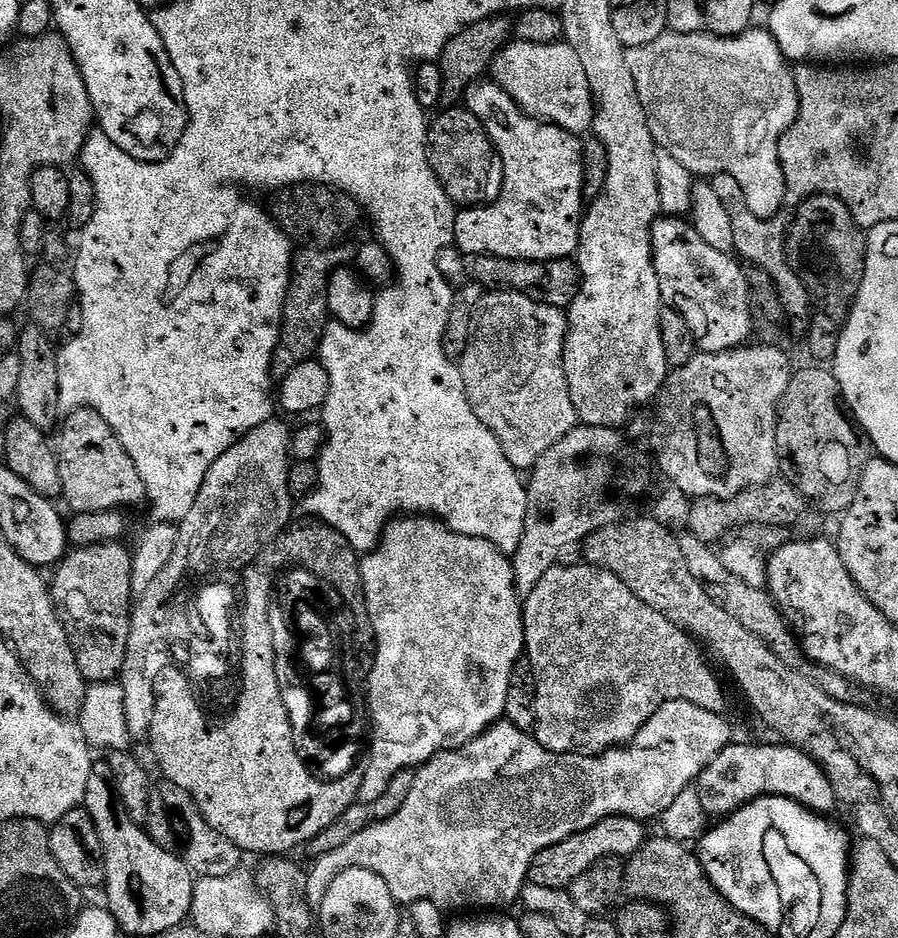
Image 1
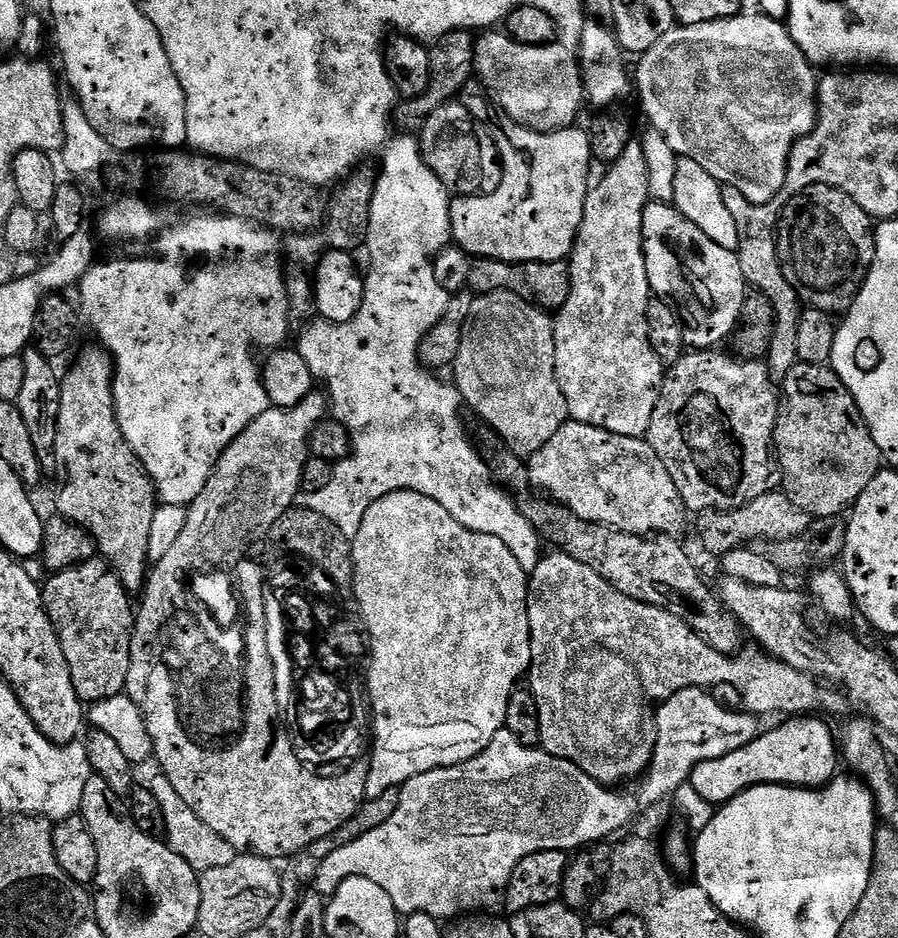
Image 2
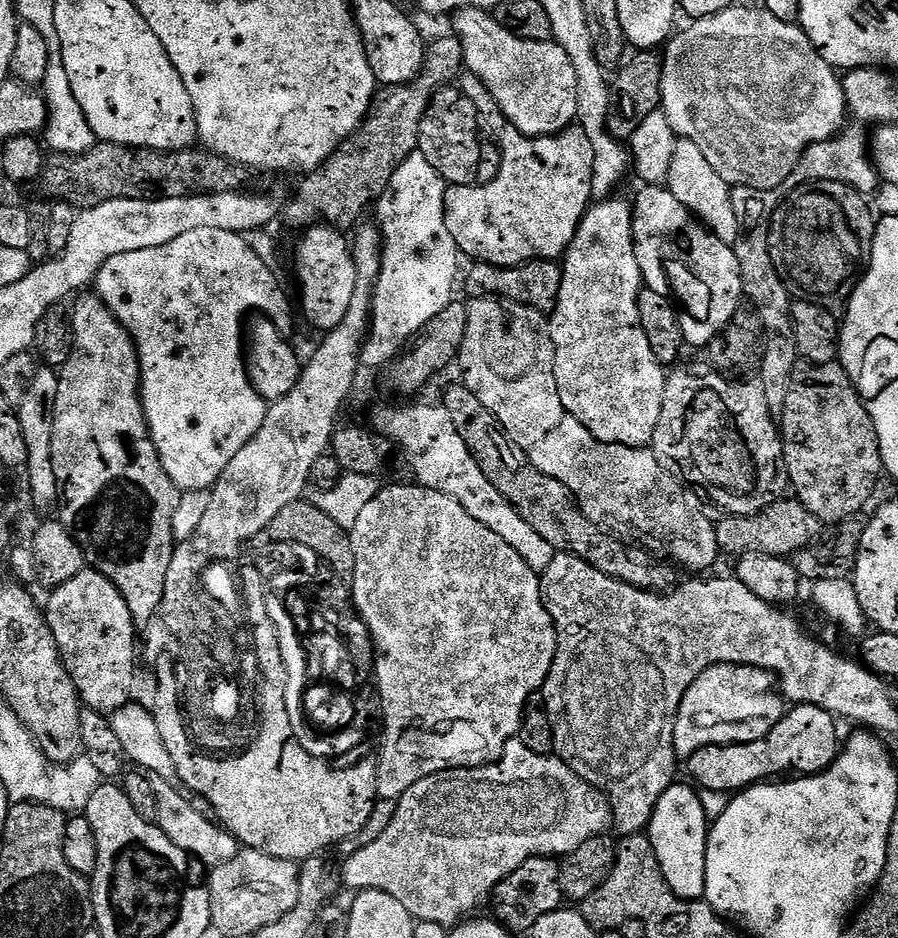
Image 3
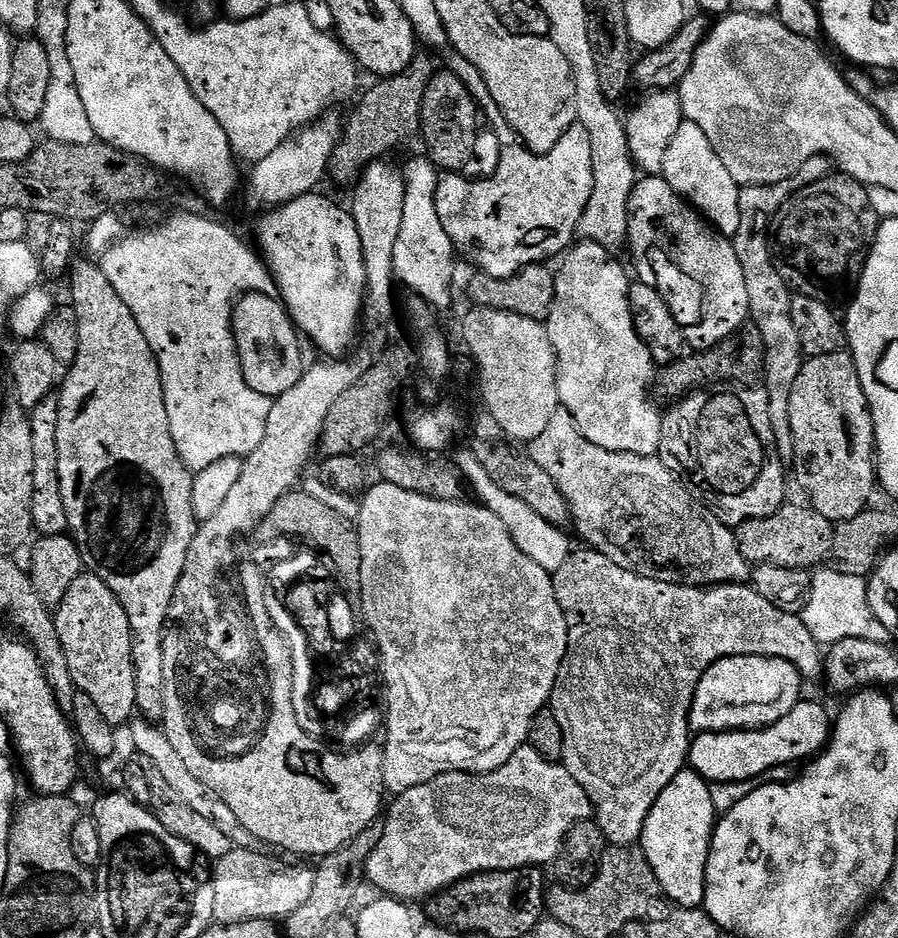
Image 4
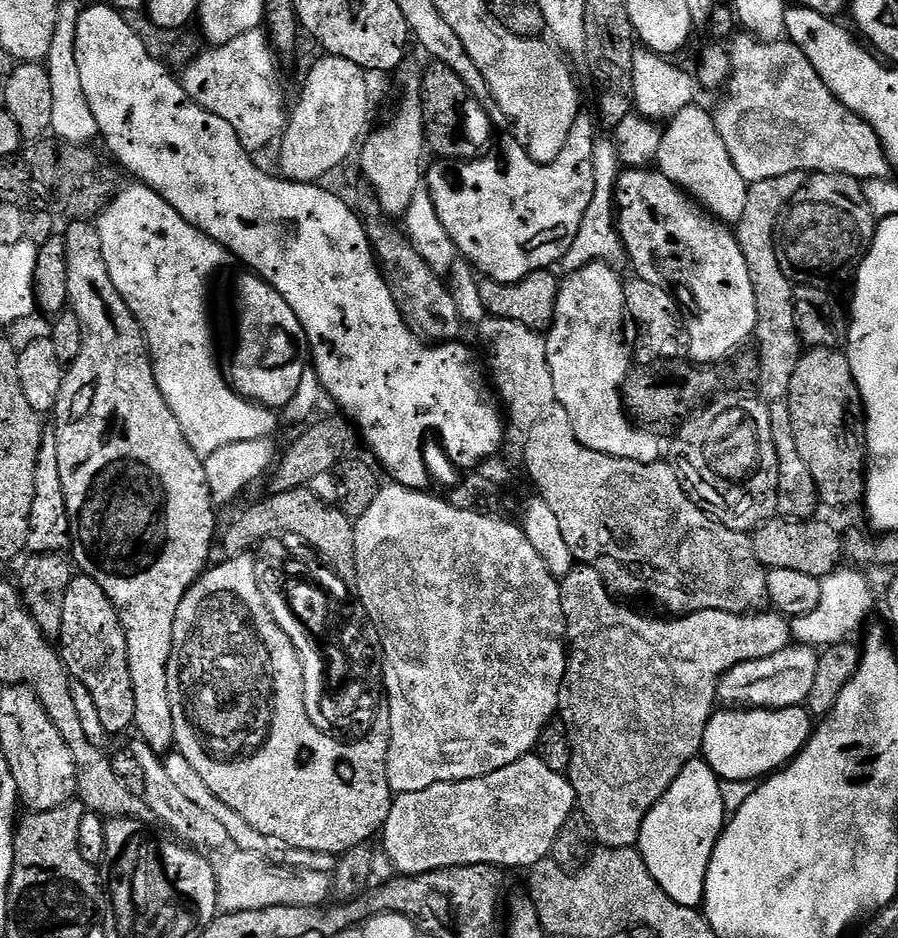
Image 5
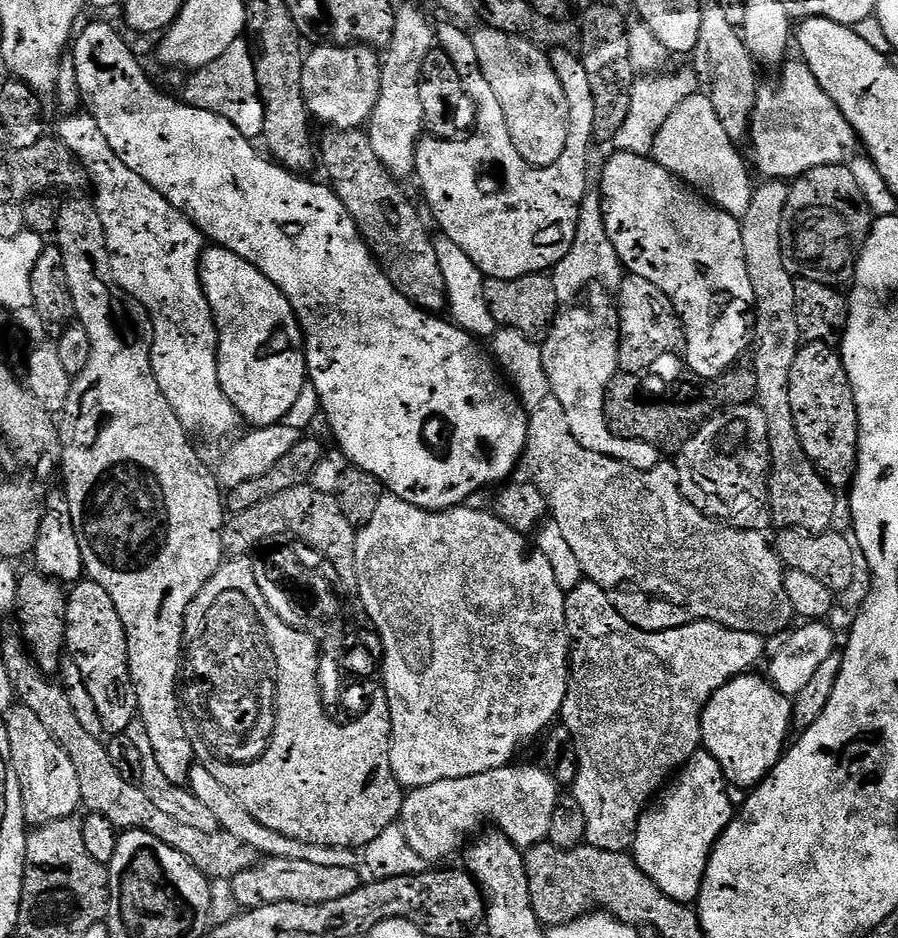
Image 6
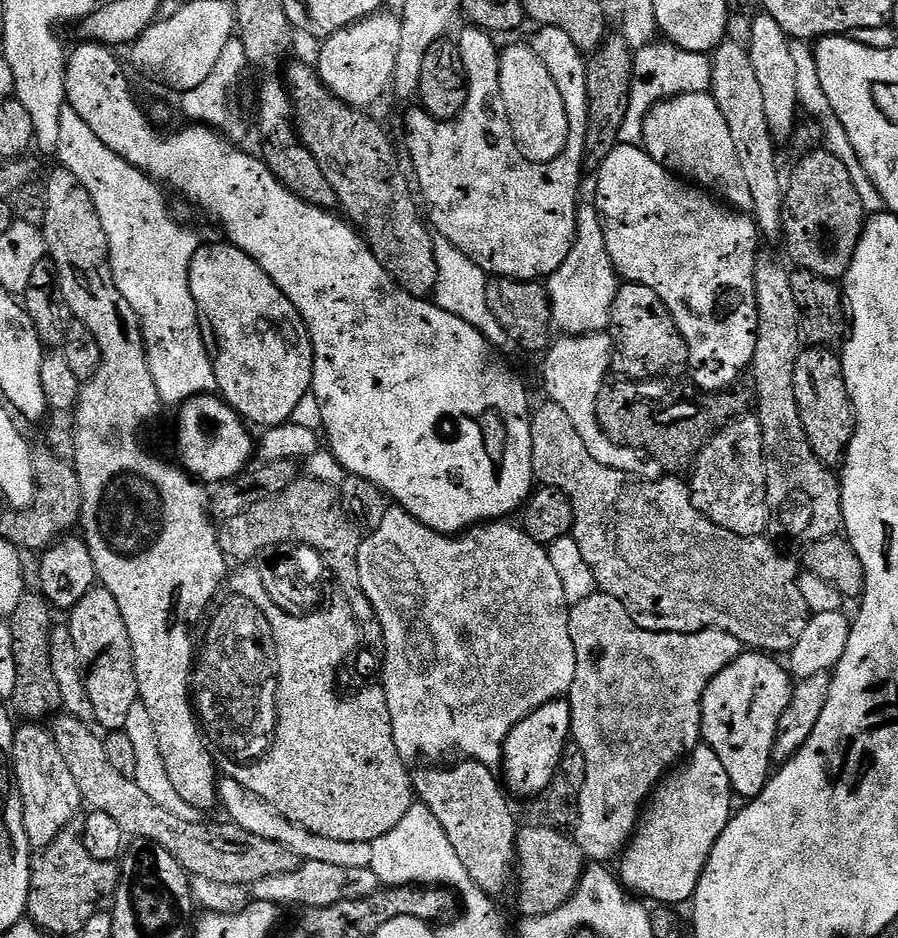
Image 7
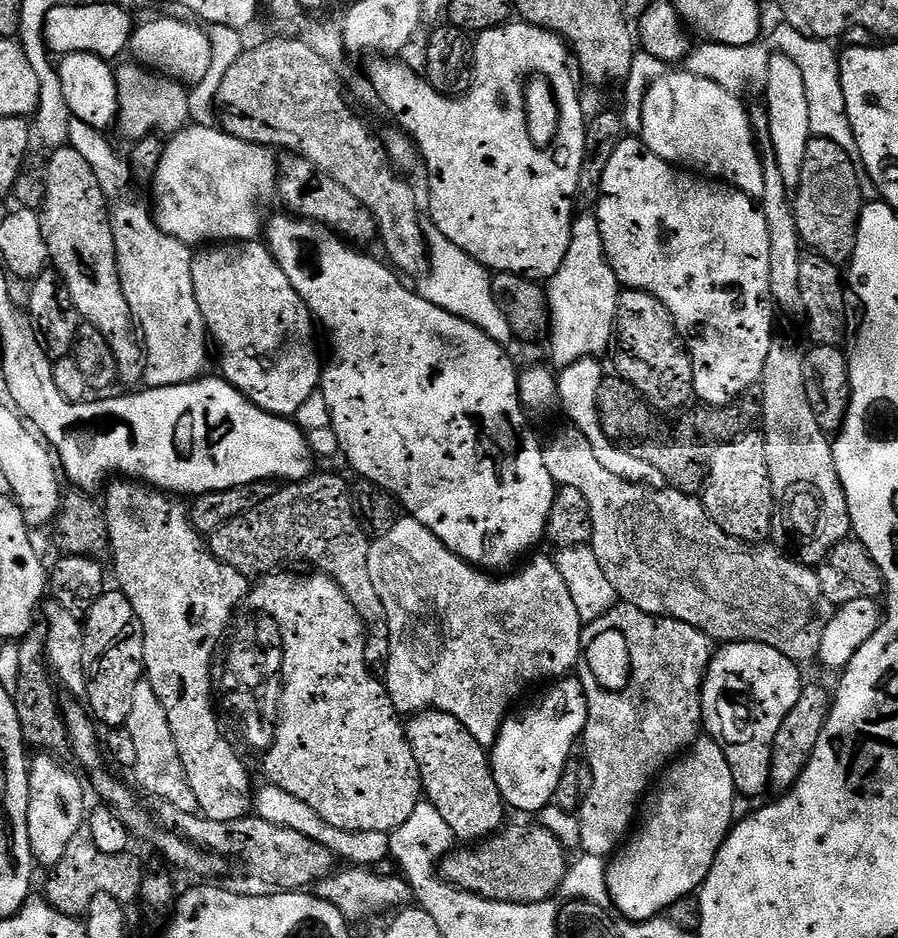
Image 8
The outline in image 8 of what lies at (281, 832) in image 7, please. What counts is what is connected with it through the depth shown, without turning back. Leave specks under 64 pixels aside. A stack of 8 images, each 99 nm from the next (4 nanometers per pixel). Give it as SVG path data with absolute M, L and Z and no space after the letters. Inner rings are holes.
M264 786L260 793L257 791L254 796L254 812L261 820L270 822L274 826L292 828L313 840L315 844L321 844L323 848L329 848L333 856L352 866L380 866L383 860L389 857L389 833L386 832L347 832L338 830L316 814L311 812L306 805L294 802L290 794L286 794L281 788Z

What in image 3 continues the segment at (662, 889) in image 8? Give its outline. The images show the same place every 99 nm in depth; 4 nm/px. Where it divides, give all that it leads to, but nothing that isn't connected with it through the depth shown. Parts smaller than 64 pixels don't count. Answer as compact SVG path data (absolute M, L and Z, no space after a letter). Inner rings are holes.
M674 782L658 798L646 829L654 846L666 886L683 900L704 900L706 890L706 846L710 821L702 808L700 793L691 783Z

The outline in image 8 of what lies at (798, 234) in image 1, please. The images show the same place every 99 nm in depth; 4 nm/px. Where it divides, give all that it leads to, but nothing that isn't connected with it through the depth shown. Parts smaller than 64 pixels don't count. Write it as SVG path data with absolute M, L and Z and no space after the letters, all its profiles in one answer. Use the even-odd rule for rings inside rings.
M809 139L800 180L790 203L801 245L831 264L844 266L852 260L862 199L853 157L839 152L834 145L829 139Z

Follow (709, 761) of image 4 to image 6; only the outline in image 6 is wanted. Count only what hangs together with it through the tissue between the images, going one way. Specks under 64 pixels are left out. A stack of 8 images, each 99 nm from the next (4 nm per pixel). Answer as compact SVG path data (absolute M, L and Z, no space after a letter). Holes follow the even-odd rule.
M745 674L734 677L726 686L722 686L710 698L710 702L704 707L702 722L700 723L700 738L703 751L711 754L722 766L724 778L729 785L751 790L771 772L772 767L779 762L780 757L786 751L789 743L790 729L792 728L792 702L772 685L771 680L763 675Z

